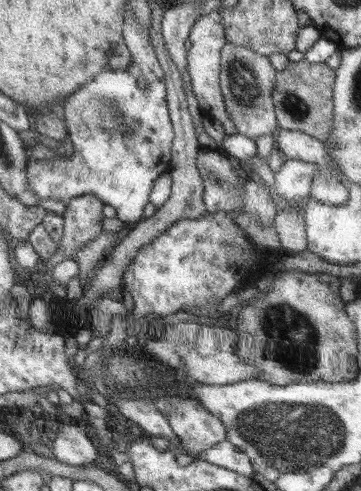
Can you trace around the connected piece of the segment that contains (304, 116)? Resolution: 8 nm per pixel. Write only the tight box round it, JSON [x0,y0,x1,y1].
[273,59,337,142]

